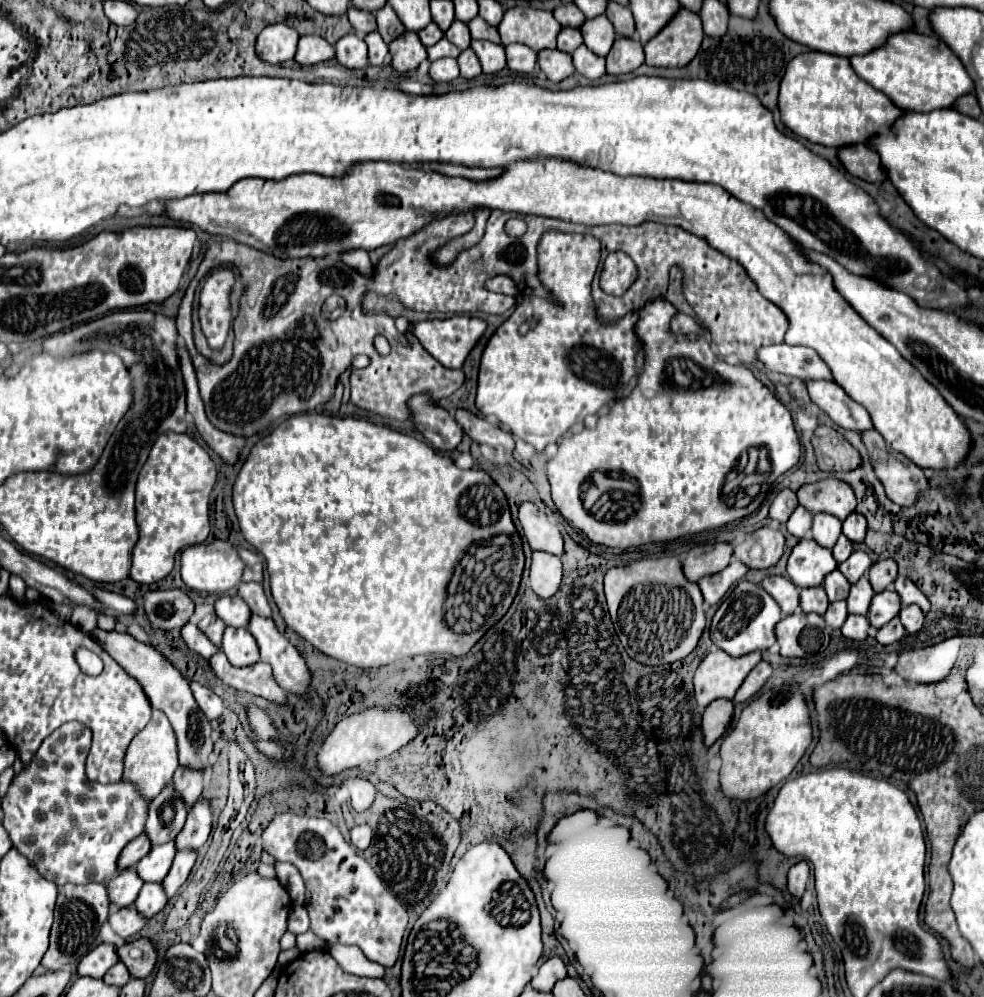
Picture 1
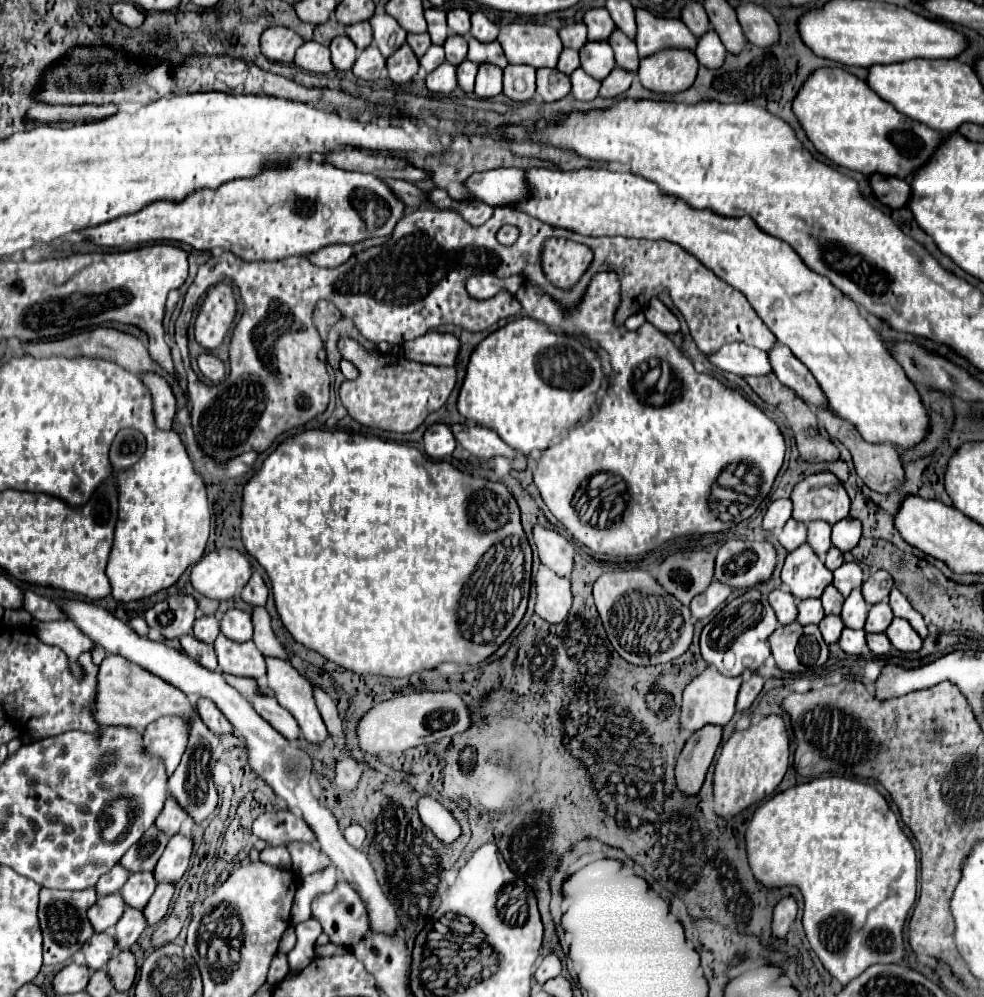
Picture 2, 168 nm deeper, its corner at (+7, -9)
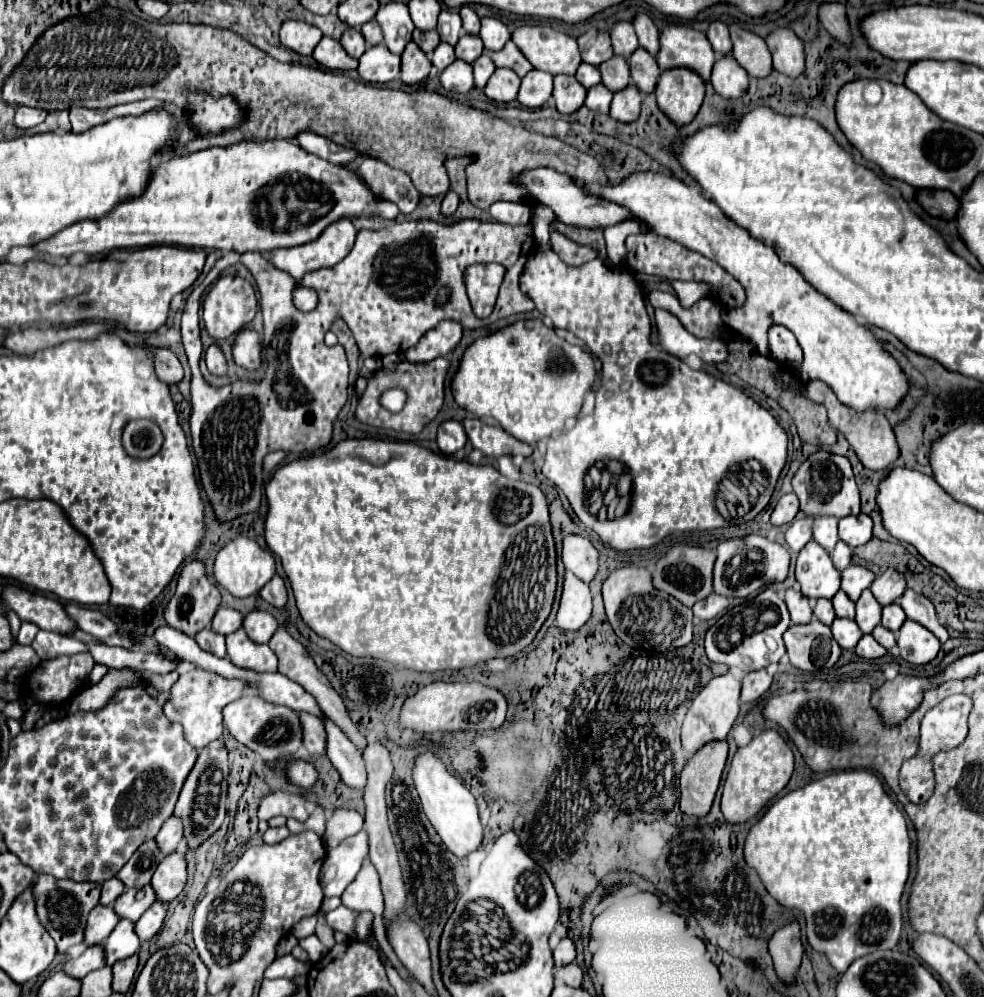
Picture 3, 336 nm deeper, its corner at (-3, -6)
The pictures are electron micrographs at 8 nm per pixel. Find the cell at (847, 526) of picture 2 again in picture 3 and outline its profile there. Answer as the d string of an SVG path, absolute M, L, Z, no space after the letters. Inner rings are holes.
M866 514L840 518L838 534L840 534L840 540L844 540L850 548L862 546L872 538L872 520Z

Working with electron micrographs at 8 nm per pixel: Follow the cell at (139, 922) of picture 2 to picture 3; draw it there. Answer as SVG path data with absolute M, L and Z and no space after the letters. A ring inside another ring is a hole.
M118 922L104 942L106 966L112 966L114 962L136 954L138 948L140 948L140 940L134 934L134 922Z

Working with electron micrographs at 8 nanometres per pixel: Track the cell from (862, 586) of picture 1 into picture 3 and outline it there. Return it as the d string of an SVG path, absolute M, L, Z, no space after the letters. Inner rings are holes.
M864 590L864 594L856 602L856 624L864 634L870 634L870 630L876 628L876 624L880 624L880 618L882 606L878 604L878 600L872 596L870 590Z

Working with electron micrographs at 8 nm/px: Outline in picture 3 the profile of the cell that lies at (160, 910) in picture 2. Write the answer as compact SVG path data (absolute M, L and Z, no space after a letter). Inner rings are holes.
M154 902L142 914L142 918L136 922L136 936L140 938L140 942L152 940L160 932L160 926L164 922L164 916L166 916L166 908L164 908L162 902Z

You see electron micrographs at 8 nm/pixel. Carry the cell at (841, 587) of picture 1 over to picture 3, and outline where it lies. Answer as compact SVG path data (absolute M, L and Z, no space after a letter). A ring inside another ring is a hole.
M840 590L834 598L832 598L832 604L834 604L834 610L836 610L836 616L838 618L854 618L854 602L844 594L844 590Z

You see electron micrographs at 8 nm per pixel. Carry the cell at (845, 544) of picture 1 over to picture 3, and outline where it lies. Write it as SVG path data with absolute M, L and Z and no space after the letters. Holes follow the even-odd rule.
M842 540L836 544L834 552L832 552L832 562L838 570L844 570L846 566L850 566L850 558L852 558L852 548L848 544L844 544Z

